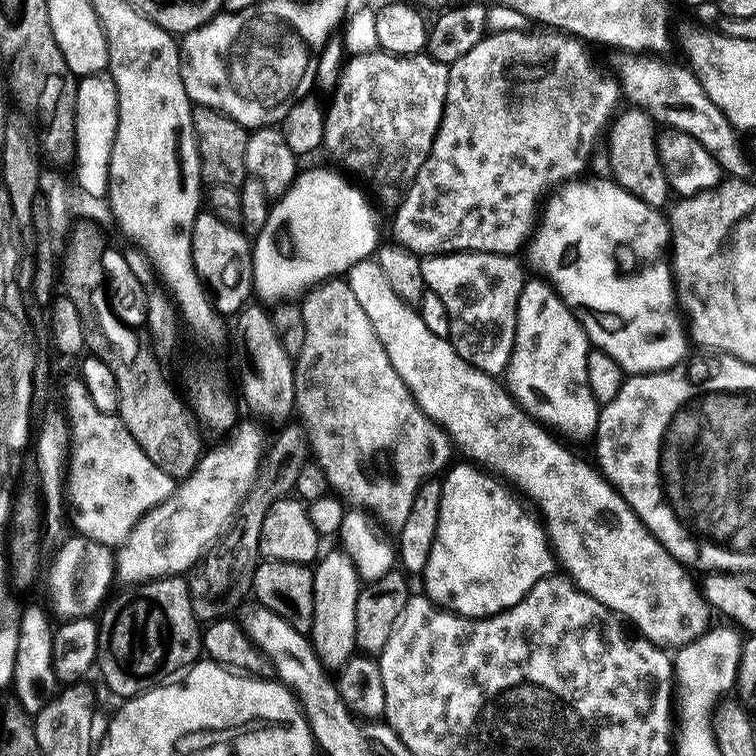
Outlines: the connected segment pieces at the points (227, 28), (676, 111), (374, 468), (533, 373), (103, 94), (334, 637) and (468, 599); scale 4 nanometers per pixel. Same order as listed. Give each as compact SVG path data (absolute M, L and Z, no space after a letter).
M246 6L237 12L221 11L212 17L200 28L196 28L192 32L187 33L182 40L182 51L180 53L180 73L184 79L184 89L189 100L193 105L203 106L205 108L213 108L219 112L225 112L230 118L234 118L245 128L255 130L257 128L267 128L276 126L283 121L284 116L292 107L284 106L282 110L276 110L272 116L262 116L262 108L258 108L256 104L248 104L248 112L246 112L246 104L240 110L240 100L234 94L240 94L238 90L234 90L234 84L226 82L226 74L222 70L222 58L226 52L226 46L234 34L234 28L240 22L240 16L245 10L250 10L250 6Z
M624 54L620 60L618 83L623 99L629 105L643 108L653 121L669 128L689 132L706 150L718 158L725 173L732 178L744 178L748 173L748 160L742 149L736 145L737 129L733 128L714 102L702 90L698 78L683 63L667 64L664 60L655 60L652 54Z
M333 278L317 284L303 297L300 313L306 322L306 343L302 354L294 360L294 412L297 417L300 415L298 423L308 437L311 459L326 470L329 489L337 492L348 506L368 513L381 529L398 530L406 526L410 506L414 506L414 494L418 494L426 480L449 467L450 461L440 456L440 448L444 452L453 451L454 445L451 440L442 439L442 429L416 405L406 382L390 366L390 358L378 334L374 334L366 310L358 306L358 298L354 298L354 290L350 290L347 282Z
M543 278L535 279L525 279L524 289L518 298L516 333L506 373L506 387L512 393L512 399L533 420L547 426L553 433L569 436L572 440L591 441L600 423L600 408L586 384L586 358L590 347L588 335L576 319L575 311L567 308L556 289Z
M95 72L92 76L81 76L76 81L76 184L92 200L103 201L108 194L108 167L114 146L114 134L118 126L118 94L111 75Z
M342 550L335 551L325 551L319 557L312 573L314 578L314 626L310 639L313 648L316 649L316 657L328 670L342 669L354 654L356 648L354 606L358 602L358 594L362 587L362 581L356 574L356 567L348 561L348 556Z
M463 463L449 467L442 480L438 530L425 558L422 592L438 608L479 618L505 612L539 580L553 575L554 553L541 521L527 516L495 475Z

